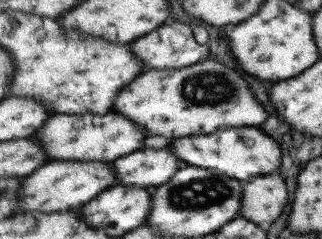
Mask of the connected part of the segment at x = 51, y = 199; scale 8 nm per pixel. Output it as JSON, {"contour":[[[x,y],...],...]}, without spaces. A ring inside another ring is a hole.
{"contour":[[[51,161],[22,178],[16,213],[48,214],[79,207],[93,200],[97,194],[120,185],[118,177],[113,175],[113,170],[112,164],[107,162]]]}

